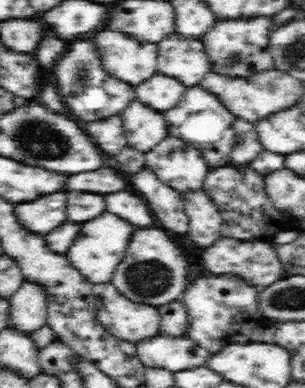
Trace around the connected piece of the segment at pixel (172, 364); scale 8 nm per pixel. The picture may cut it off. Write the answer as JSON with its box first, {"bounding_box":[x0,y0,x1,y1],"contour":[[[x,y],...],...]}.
{"bounding_box":[135,335,212,372],"contour":[[[158,335],[135,343],[137,356],[145,367],[168,368],[170,372],[204,366],[212,354],[189,336]]]}

